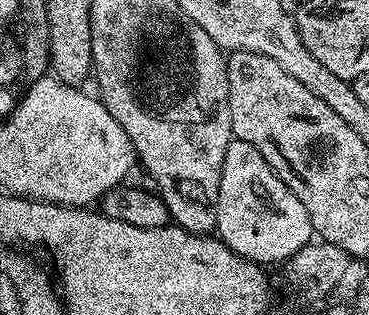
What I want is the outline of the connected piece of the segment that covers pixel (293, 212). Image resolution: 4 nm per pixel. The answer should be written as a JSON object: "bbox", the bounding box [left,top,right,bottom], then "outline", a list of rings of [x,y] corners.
{"bbox":[216,138,315,264],"outline":[[[239,138],[231,140],[224,156],[216,200],[216,234],[229,250],[259,264],[285,263],[296,252],[311,245],[315,237],[312,220],[308,220],[304,204],[296,200],[257,148]]]}

